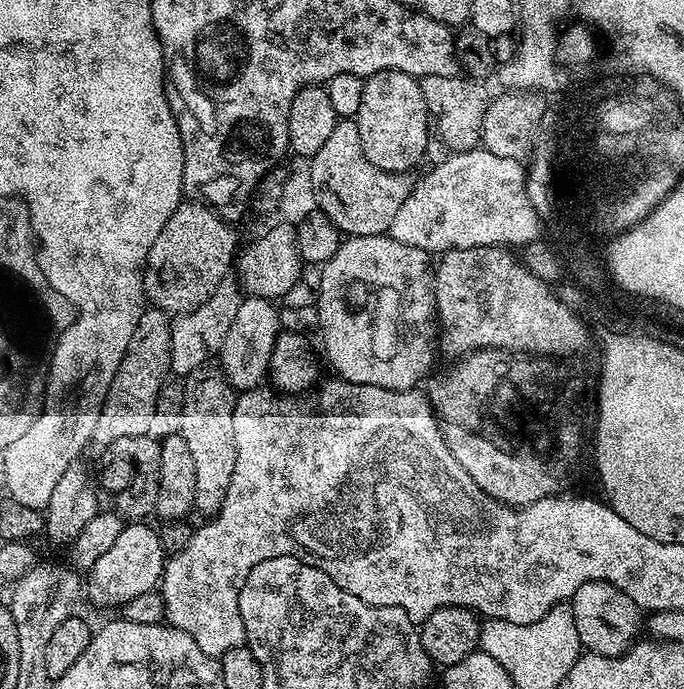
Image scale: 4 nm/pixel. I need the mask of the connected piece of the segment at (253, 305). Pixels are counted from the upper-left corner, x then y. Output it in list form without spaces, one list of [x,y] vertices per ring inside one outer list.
[[[249,296],[243,299],[218,357],[223,368],[221,371],[233,389],[240,392],[251,391],[263,383],[261,380],[269,373],[273,350],[281,331],[279,309],[271,301]]]

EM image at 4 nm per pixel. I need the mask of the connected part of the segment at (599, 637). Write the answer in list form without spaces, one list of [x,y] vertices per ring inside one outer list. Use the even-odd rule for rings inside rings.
[[[582,582],[582,586],[578,586],[578,590],[571,598],[570,607],[574,626],[578,626],[581,645],[587,651],[596,652],[600,656],[620,656],[637,643],[639,636],[636,635],[639,634],[640,628],[642,632],[642,609],[634,602],[634,598],[629,598],[625,592],[618,590],[618,586],[610,582]]]

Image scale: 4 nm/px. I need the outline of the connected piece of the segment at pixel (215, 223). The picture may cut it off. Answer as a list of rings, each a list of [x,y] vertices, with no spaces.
[[[184,200],[154,240],[144,269],[145,299],[172,316],[193,312],[231,273],[238,240],[229,221],[200,201]]]

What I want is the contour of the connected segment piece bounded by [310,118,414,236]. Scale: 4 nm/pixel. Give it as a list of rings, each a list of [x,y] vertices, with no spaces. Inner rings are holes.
[[[352,118],[337,119],[330,139],[322,145],[322,150],[312,155],[310,164],[310,185],[319,211],[329,216],[340,227],[341,233],[348,236],[385,235],[414,185],[411,179],[408,181],[407,175],[378,170],[378,166],[366,158]]]

